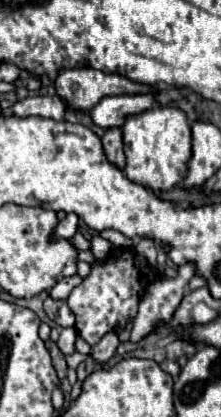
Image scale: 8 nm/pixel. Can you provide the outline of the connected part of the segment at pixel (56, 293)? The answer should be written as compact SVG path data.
M73 275L73 277L67 277L67 279L63 279L63 281L59 281L53 289L51 289L51 297L53 299L67 299L69 295L71 295L71 291L81 283L83 279L79 277L79 275Z

